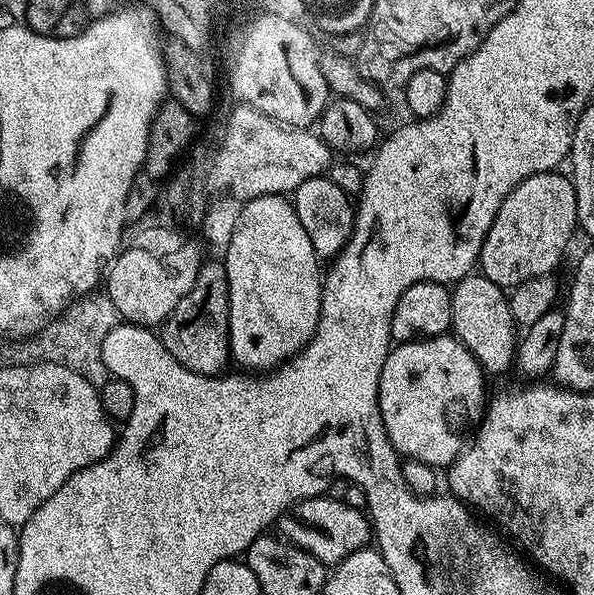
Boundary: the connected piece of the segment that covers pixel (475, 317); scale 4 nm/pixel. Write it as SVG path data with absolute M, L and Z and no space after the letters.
M470 273L451 290L452 334L479 361L486 376L501 375L514 366L517 358L519 328L511 317L511 305L506 288L495 285L486 275Z

